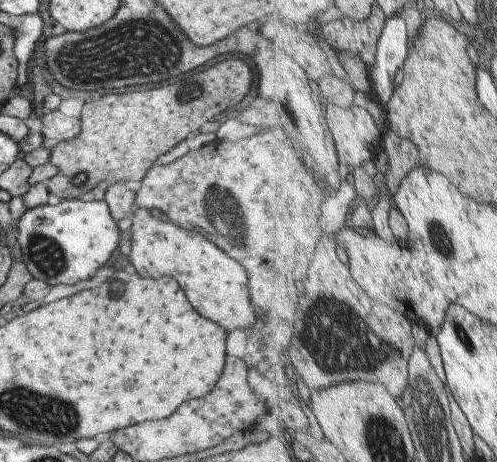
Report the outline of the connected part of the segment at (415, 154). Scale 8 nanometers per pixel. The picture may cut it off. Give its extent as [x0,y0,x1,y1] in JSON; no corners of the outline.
[382,129,424,196]

